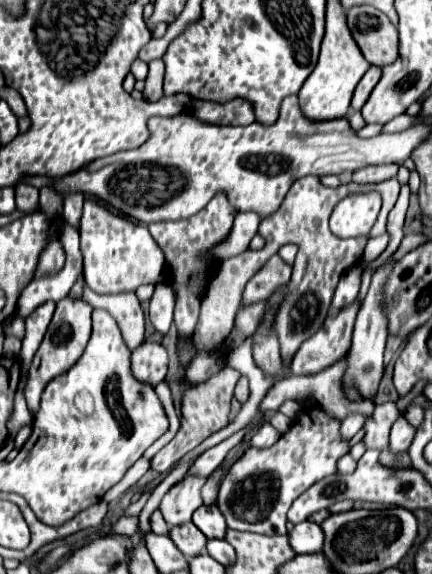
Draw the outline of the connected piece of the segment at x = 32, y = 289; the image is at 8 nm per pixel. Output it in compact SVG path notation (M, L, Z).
M64 224L60 236L66 261L64 269L56 273L54 277L42 277L34 279L20 295L18 301L18 313L22 317L28 317L38 305L46 301L60 301L68 295L72 285L78 281L83 273L83 256L80 249L80 236L76 228Z

